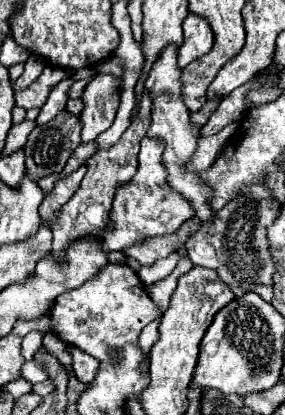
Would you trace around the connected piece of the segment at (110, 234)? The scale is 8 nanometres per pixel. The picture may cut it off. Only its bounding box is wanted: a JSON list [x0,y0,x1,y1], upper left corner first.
[102,136,196,252]

